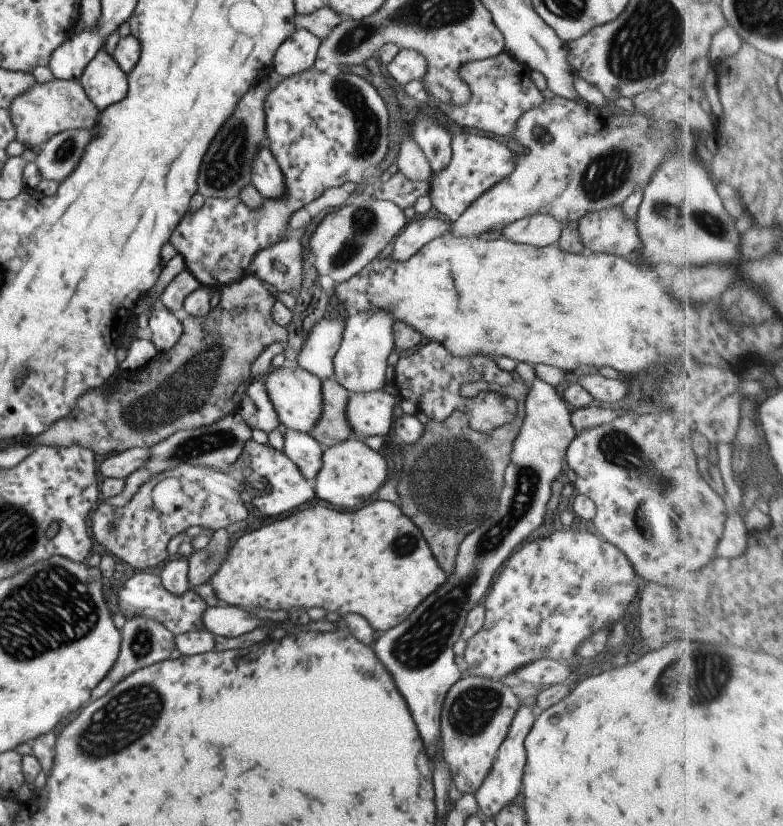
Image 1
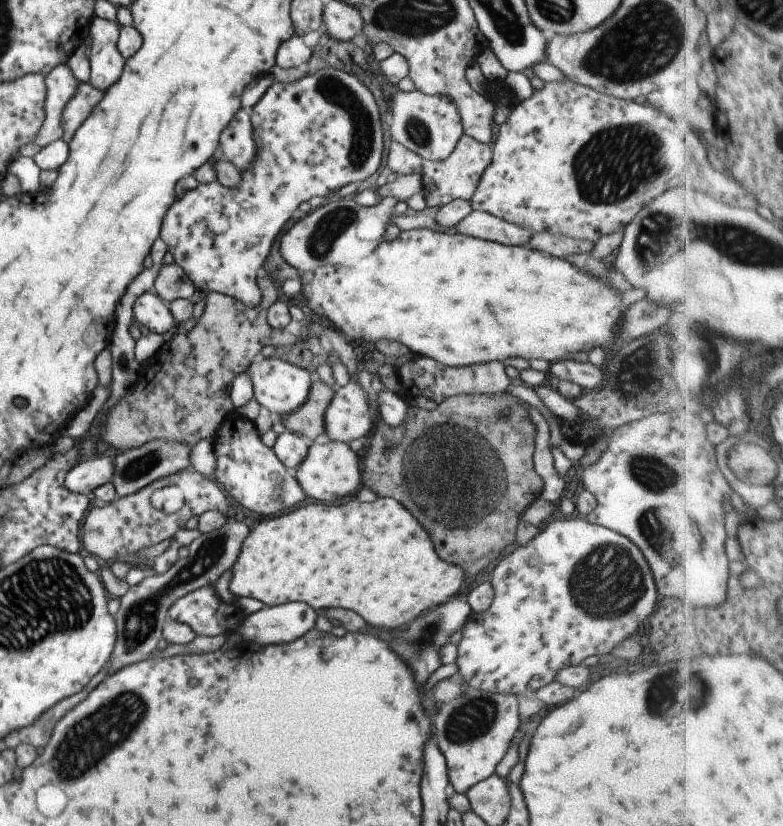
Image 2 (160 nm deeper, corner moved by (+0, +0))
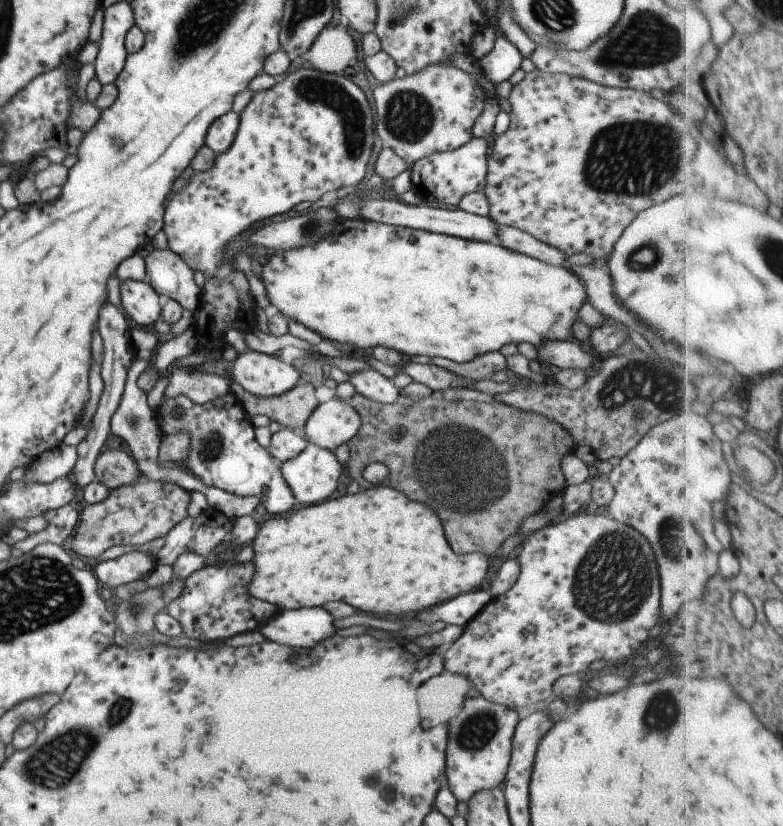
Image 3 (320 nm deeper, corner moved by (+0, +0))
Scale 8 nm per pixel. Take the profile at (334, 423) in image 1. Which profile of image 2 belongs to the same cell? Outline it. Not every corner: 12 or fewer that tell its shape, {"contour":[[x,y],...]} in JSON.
{"contour":[[314,378],[307,398],[279,420],[309,442],[324,439],[334,387]]}

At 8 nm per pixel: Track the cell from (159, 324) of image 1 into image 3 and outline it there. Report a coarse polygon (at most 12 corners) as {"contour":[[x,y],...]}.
{"contour":[[145,280],[121,282],[119,302],[135,327],[160,318],[161,296]]}

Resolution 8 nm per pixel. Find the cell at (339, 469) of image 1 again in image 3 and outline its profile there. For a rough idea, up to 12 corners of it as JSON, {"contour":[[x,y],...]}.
{"contour":[[307,443],[280,471],[294,502],[335,492],[341,466]]}

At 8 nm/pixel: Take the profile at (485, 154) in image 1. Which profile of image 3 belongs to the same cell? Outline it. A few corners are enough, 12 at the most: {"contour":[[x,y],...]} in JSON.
{"contour":[[487,142],[409,166],[423,204],[457,208],[486,184]]}

